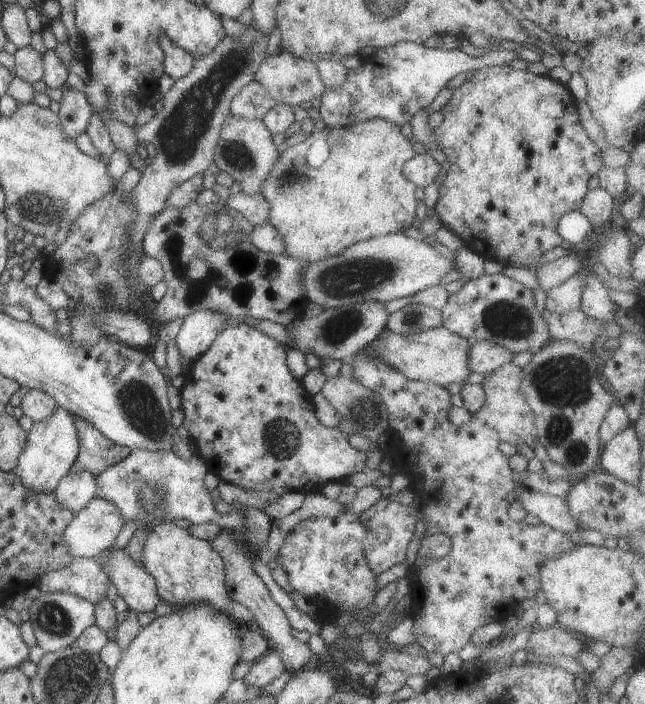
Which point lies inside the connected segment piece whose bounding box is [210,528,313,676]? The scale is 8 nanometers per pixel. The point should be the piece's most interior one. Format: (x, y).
(243, 586)

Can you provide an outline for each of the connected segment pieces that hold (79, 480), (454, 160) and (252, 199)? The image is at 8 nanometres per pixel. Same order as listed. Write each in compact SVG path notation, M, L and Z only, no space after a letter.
M81 471L64 476L52 494L62 508L76 513L95 498L96 488L96 477L90 472Z
M495 65L484 67L472 73L460 88L456 88L450 100L440 110L444 122L435 128L435 141L438 150L441 150L449 161L449 169L439 186L439 197L435 210L441 224L455 233L468 248L482 255L484 258L494 257L507 265L509 260L515 260L519 269L535 270L540 268L538 258L548 250L560 247L562 238L558 233L558 222L568 212L580 211L584 196L588 190L588 180L603 168L602 151L588 137L579 120L577 100L574 100L568 86L553 80L551 77L536 76L526 70L515 70L510 65Z
M240 191L236 195L230 195L221 201L226 208L240 212L252 226L268 225L268 212L270 204L264 196L260 194L246 194Z

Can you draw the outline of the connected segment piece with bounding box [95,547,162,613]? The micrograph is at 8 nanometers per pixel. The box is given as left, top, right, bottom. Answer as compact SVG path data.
M111 547L95 560L103 564L107 579L110 578L118 595L133 612L154 612L158 603L162 602L155 578L141 563L130 560L124 550Z

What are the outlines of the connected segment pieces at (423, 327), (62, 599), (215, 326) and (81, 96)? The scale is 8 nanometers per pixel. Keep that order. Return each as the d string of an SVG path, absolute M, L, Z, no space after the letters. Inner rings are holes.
M409 303L390 313L386 328L396 334L418 334L443 325L442 312L424 304Z
M41 592L28 608L30 622L38 646L45 652L55 652L74 645L76 638L95 625L95 604L84 598L60 592Z
M202 310L186 317L175 338L181 358L197 361L198 356L214 343L216 336L225 330L224 324L228 319L214 310Z
M65 86L64 97L60 102L60 124L66 134L66 138L76 140L80 134L86 133L92 114L91 102L87 100L87 94Z

